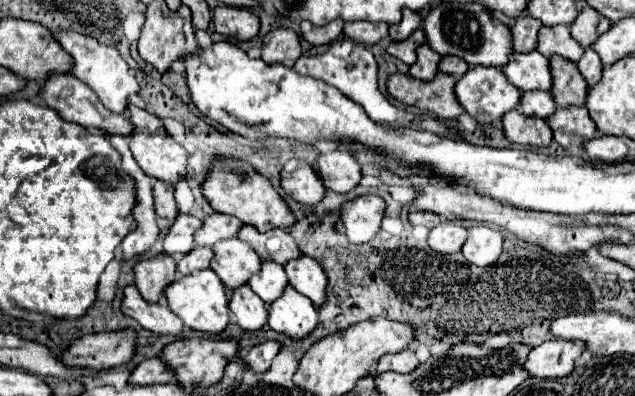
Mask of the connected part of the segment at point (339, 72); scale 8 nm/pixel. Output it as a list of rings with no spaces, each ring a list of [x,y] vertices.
[[[342,36],[338,38],[322,56],[300,56],[294,64],[294,70],[298,74],[304,74],[304,76],[314,76],[318,80],[324,80],[326,84],[332,84],[334,88],[338,88],[344,96],[348,96],[350,100],[358,102],[360,106],[364,106],[366,114],[374,120],[374,122],[386,122],[390,126],[398,126],[398,120],[406,120],[406,126],[414,126],[414,128],[422,128],[422,130],[430,130],[434,134],[442,134],[442,136],[448,136],[448,138],[458,138],[458,134],[454,130],[448,130],[442,122],[434,120],[434,118],[428,118],[428,116],[416,116],[416,114],[410,114],[410,112],[404,112],[404,110],[398,110],[394,108],[386,96],[378,90],[378,64],[376,64],[376,58],[374,54],[364,48],[362,44]]]

